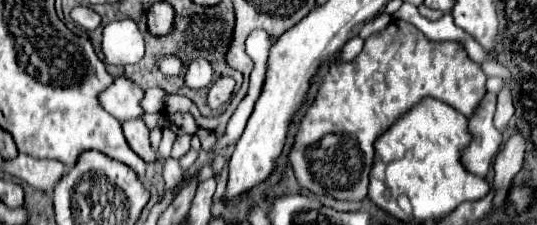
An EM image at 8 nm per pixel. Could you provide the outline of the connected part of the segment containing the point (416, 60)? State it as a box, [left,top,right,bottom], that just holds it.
[288,20,486,200]

